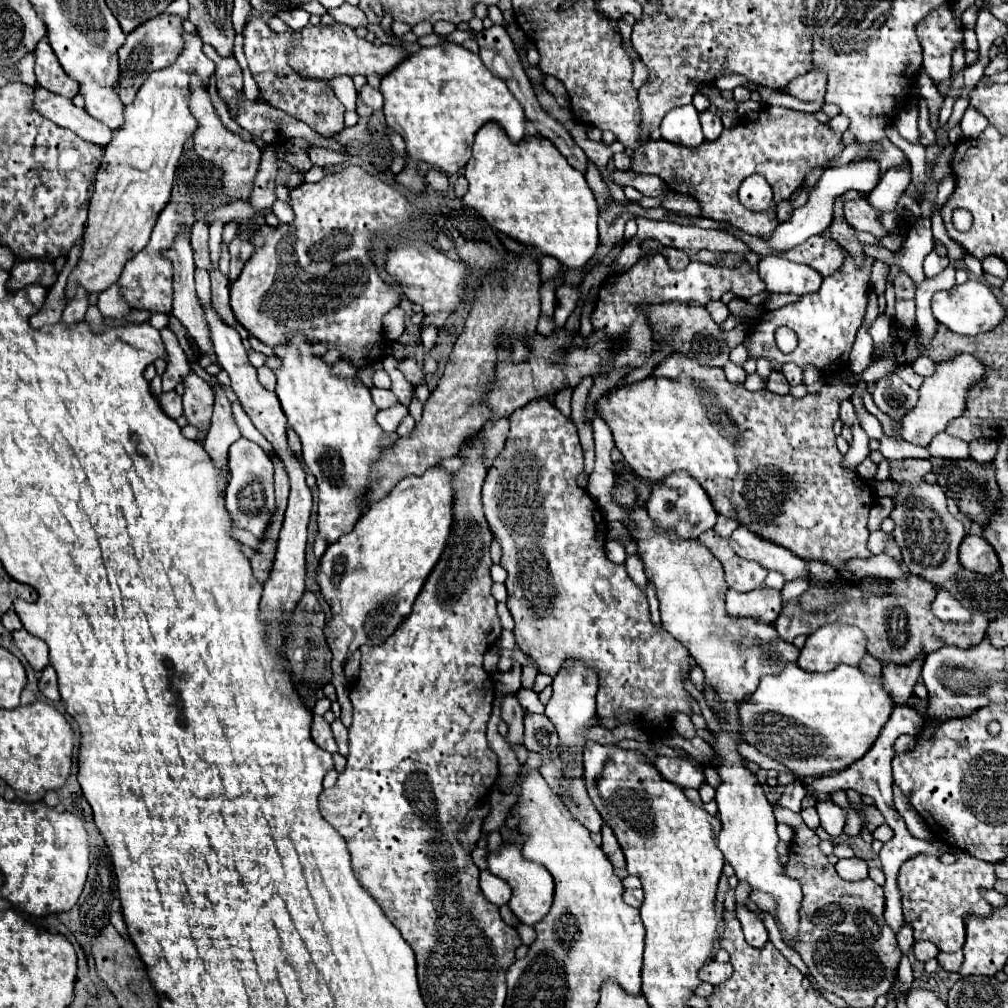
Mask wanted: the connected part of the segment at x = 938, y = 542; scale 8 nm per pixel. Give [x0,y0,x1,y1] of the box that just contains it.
[891,459,965,585]

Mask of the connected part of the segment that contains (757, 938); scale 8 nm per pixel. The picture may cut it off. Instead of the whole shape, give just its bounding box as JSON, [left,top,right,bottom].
[737,907,769,949]

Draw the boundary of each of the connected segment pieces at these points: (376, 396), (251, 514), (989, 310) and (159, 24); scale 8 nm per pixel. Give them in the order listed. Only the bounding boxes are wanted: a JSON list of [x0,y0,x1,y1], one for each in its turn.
[[371,387,399,409],[225,437,277,539],[931,287,1005,335],[117,15,183,105]]

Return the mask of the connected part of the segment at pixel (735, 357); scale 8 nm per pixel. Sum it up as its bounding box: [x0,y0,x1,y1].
[729,343,748,366]

